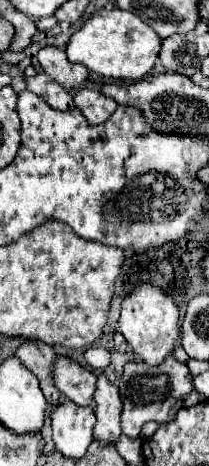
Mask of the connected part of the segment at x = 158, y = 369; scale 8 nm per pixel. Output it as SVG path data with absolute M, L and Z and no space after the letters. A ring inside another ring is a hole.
M173 354L165 358L159 366L147 366L145 362L127 362L123 376L119 380L119 392L123 400L121 412L121 428L123 434L129 438L139 438L141 426L145 422L167 422L173 420L175 412L179 410L179 400L193 390L193 376L183 362L177 362Z

